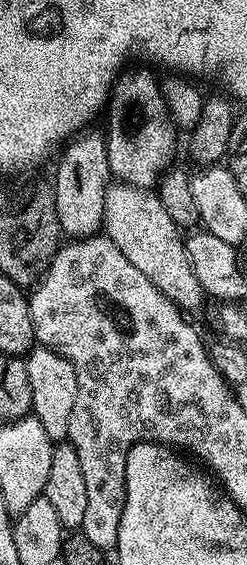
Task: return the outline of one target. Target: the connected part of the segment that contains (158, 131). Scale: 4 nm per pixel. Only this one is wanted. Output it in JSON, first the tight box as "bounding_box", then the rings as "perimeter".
{"bounding_box":[103,68,179,190],"perimeter":[[[126,68],[117,76],[117,81],[113,85],[113,92],[107,102],[108,113],[109,126],[104,126],[103,132],[110,174],[118,182],[152,190],[161,180],[162,173],[174,164],[173,152],[177,149],[177,136],[179,136],[173,119],[169,116],[169,108],[165,96],[161,93],[158,78],[153,78],[153,73],[149,69]]]}

